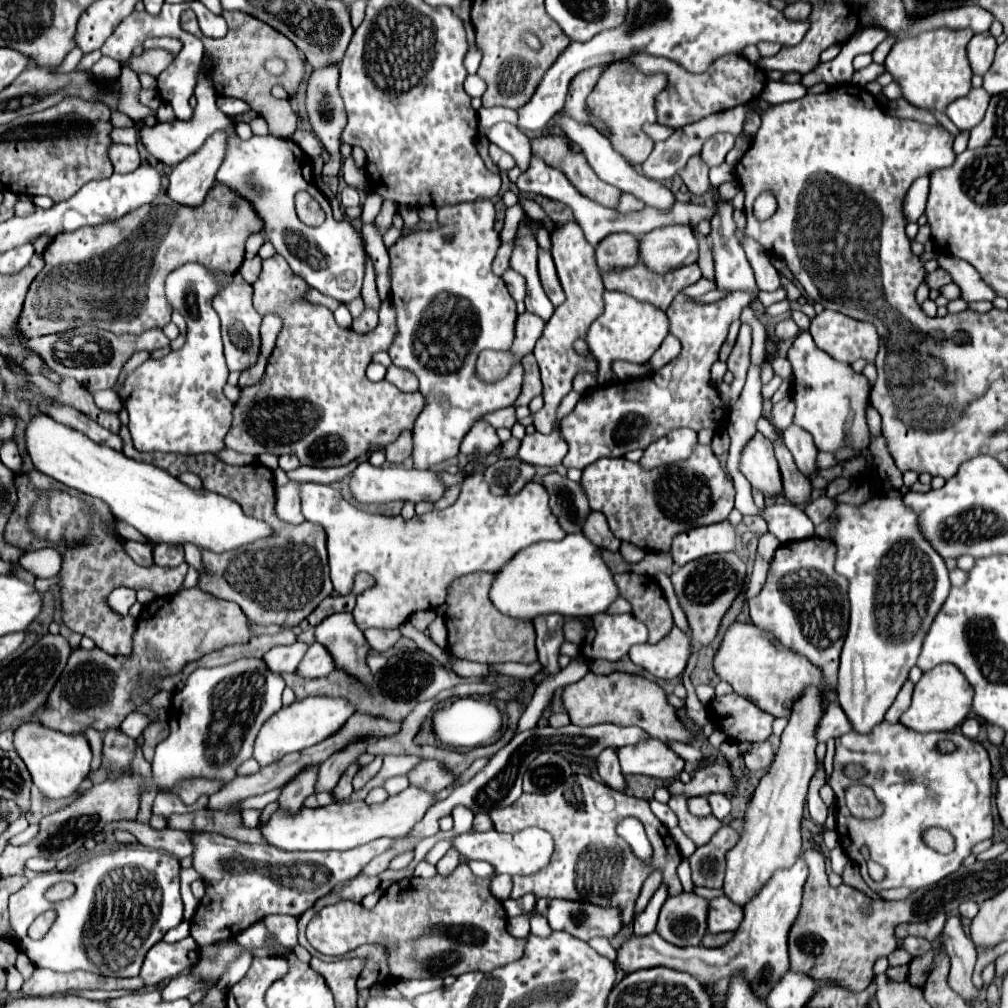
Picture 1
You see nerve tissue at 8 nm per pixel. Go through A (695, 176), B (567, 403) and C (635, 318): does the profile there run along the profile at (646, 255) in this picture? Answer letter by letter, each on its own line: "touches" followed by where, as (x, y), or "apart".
A: apart
B: apart
C: apart

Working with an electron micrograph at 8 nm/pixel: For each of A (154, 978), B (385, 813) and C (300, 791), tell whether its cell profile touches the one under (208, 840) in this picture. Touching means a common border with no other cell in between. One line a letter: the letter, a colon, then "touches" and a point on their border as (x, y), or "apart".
A: touches (195, 940)
B: touches (329, 850)
C: apart

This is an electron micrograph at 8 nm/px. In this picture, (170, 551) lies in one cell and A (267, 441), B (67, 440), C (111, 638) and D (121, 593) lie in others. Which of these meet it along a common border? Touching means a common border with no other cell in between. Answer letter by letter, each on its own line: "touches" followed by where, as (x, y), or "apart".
A: apart
B: touches (169, 543)
C: touches (168, 566)
D: apart

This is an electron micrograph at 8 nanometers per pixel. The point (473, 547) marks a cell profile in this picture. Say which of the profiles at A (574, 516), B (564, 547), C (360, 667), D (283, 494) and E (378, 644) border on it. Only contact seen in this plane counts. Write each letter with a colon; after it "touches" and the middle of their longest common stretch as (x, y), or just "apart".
A: touches (551, 508)
B: touches (532, 544)
C: touches (355, 622)
D: touches (300, 503)
E: touches (380, 628)

